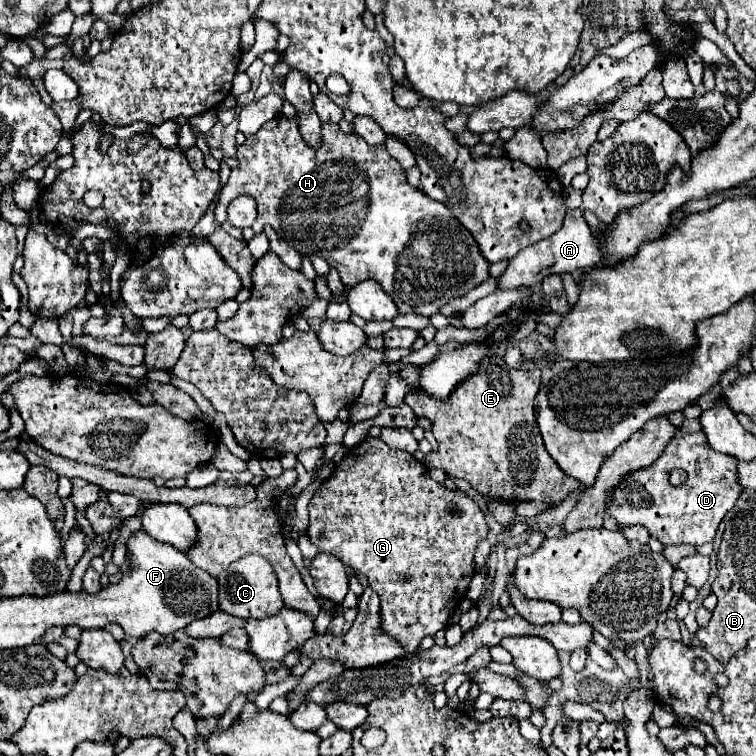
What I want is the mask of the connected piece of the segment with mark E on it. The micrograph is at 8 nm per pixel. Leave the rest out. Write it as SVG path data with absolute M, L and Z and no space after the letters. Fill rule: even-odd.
M499 357L483 359L479 371L461 383L447 401L437 401L425 393L407 395L405 403L433 423L437 451L425 457L429 469L443 469L447 477L465 479L477 493L487 499L503 501L545 501L561 503L579 491L577 479L565 475L553 457L545 451L533 401L539 393L541 371L533 361L525 361L521 369L505 365Z

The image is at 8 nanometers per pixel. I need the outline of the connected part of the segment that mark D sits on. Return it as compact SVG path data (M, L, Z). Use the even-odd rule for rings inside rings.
M677 431L651 467L631 473L615 489L613 499L609 501L609 515L615 517L621 527L643 525L649 535L659 539L663 545L687 543L697 547L713 541L721 519L735 505L739 493L737 459L713 451L701 431ZM673 469L683 469L687 473L687 479L679 487L669 483L669 473Z

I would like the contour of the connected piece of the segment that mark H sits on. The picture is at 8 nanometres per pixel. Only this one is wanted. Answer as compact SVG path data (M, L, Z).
M279 115L279 117L271 119L269 123L265 123L257 133L249 135L243 145L237 145L237 159L239 159L239 165L237 165L237 169L231 171L231 177L229 177L227 185L221 191L221 199L235 199L239 195L251 195L257 201L257 219L255 219L255 225L253 225L255 233L261 233L265 229L265 225L269 223L277 231L277 235L281 235L281 239L285 239L291 247L295 247L303 257L319 255L331 267L335 267L339 271L339 277L341 277L341 281L343 281L343 285L347 289L355 287L359 281L375 279L385 289L385 293L395 301L395 305L399 307L399 313L419 313L419 315L431 317L449 299L453 299L455 295L465 295L467 291L471 291L473 287L477 287L481 281L485 281L489 277L489 273L487 273L489 263L483 259L483 255L481 255L481 251L479 251L473 235L451 215L451 211L443 203L433 201L421 189L415 189L415 187L411 187L407 183L403 167L387 153L385 145L371 147L371 145L365 143L365 139L361 135L357 135L357 133L345 135L345 133L341 133L339 125L323 123L323 145L315 151L313 147L309 147L301 139L299 129L297 129L297 117L287 119L285 115Z

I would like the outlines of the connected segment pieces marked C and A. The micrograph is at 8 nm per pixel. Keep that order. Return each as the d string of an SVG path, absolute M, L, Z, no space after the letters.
M255 553L245 555L243 559L231 563L217 579L217 583L219 583L219 609L227 615L235 615L243 619L265 619L277 615L283 607L275 571L271 563L261 555Z
M571 209L565 217L563 227L555 235L551 235L549 239L543 239L541 243L527 247L525 251L521 251L521 255L509 261L507 269L497 277L497 289L507 291L507 289L529 287L537 295L541 289L541 281L547 275L565 275L565 273L591 269L599 263L599 259L601 259L599 239L591 231L591 227L585 223L583 212L579 209Z

